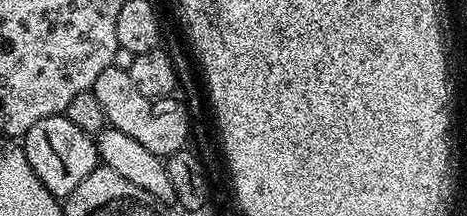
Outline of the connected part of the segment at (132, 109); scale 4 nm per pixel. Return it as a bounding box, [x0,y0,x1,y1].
[92,64,190,159]

